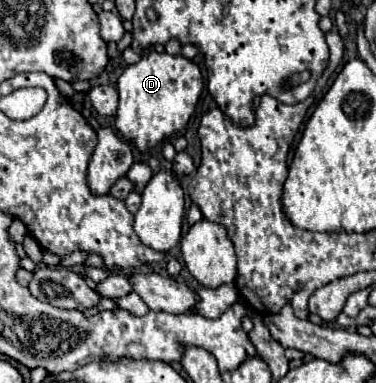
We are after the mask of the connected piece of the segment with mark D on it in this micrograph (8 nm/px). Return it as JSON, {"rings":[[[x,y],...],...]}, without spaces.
{"rings":[[[151,52],[137,64],[123,68],[119,76],[119,110],[115,114],[115,128],[123,138],[131,140],[139,152],[147,152],[189,122],[201,90],[203,76],[197,64],[183,56]]]}

